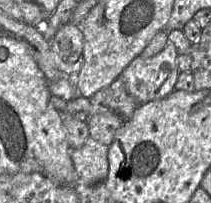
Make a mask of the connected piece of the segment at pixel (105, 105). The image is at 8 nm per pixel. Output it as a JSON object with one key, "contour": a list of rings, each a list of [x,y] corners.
{"contour":[[[116,78],[108,87],[90,97],[90,117],[96,114],[111,113],[129,120],[139,104],[128,93],[121,78]]]}

